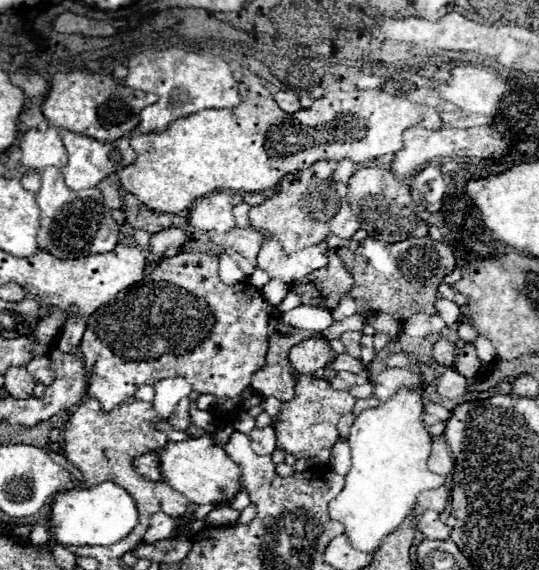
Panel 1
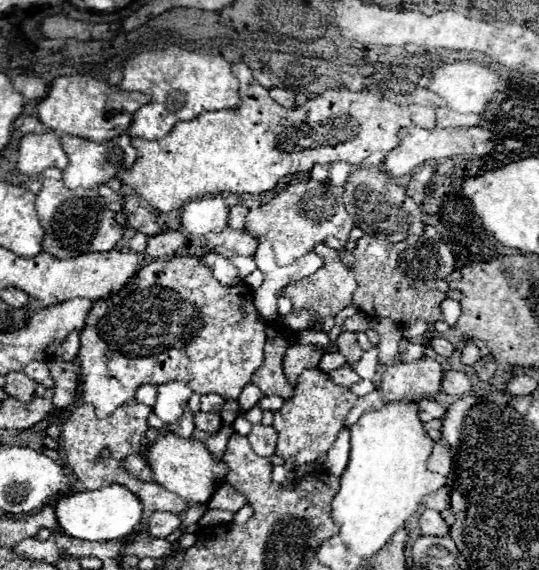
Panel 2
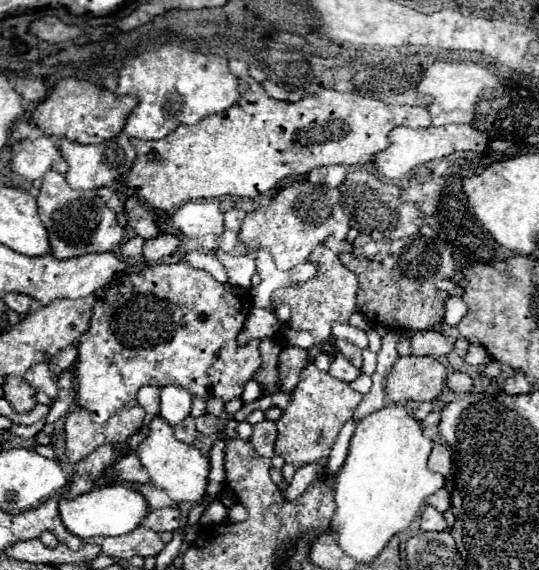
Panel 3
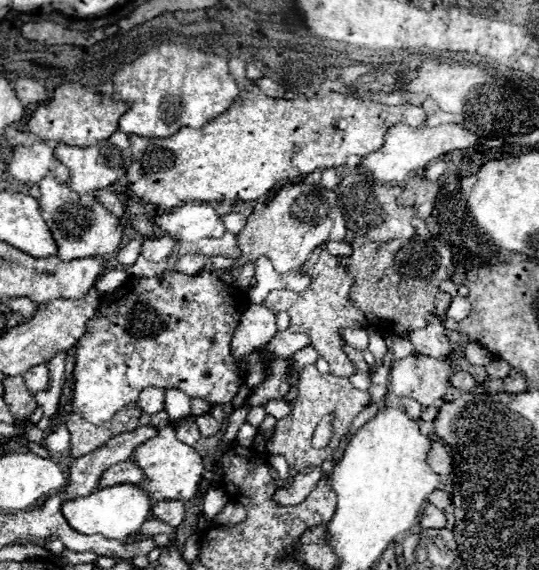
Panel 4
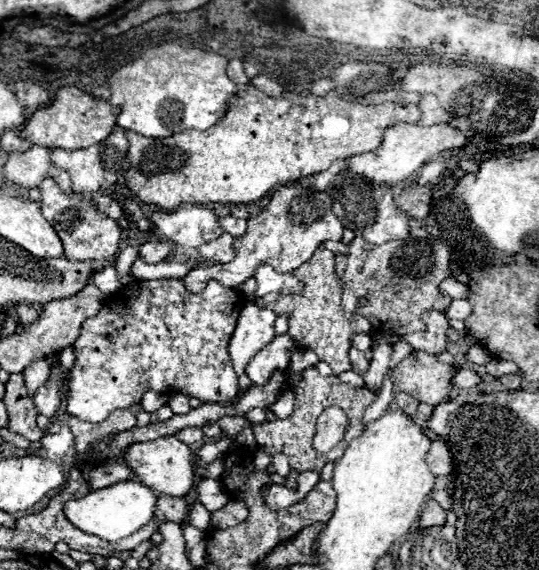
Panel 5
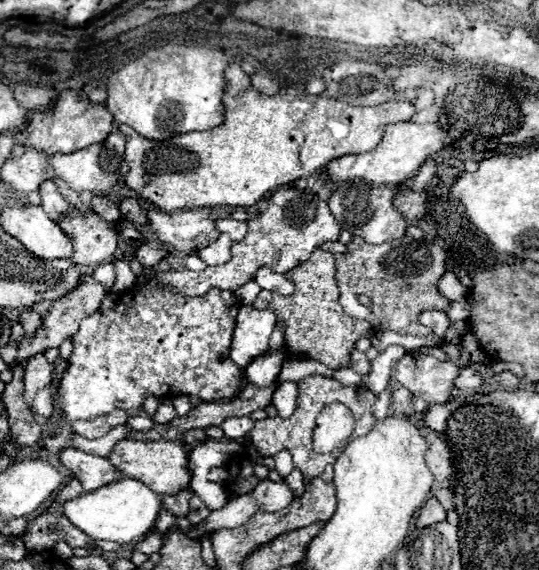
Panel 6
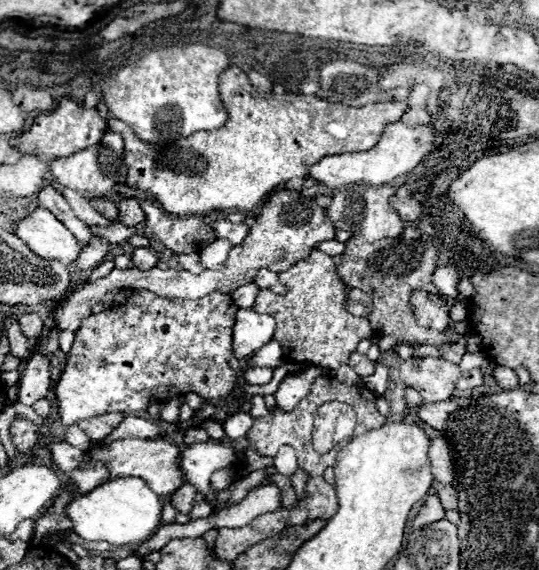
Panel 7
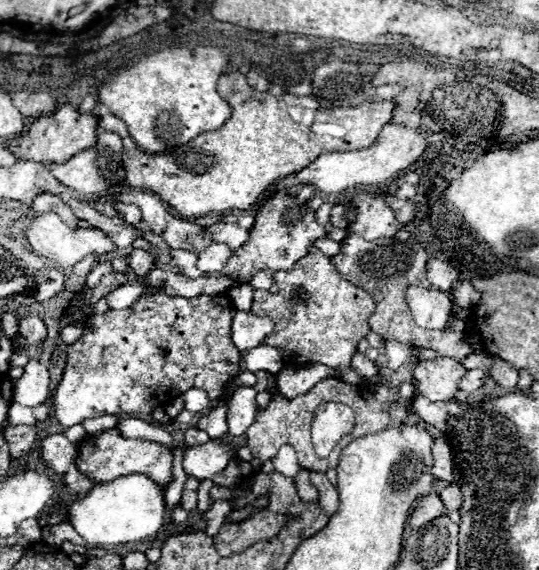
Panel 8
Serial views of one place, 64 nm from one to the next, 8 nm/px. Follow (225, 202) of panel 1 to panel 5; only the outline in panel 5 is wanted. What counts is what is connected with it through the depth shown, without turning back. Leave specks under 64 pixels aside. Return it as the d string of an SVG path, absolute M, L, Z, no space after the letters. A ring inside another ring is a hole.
M188 204L174 212L154 212L150 220L154 228L178 248L200 248L224 234L214 212L200 204Z

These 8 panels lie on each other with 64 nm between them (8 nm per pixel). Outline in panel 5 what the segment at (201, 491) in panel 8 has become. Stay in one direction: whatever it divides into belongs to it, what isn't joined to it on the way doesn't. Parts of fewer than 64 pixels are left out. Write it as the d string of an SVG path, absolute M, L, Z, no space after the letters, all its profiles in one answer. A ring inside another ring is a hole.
M198 501L190 507L189 523L204 531L210 527L210 512Z

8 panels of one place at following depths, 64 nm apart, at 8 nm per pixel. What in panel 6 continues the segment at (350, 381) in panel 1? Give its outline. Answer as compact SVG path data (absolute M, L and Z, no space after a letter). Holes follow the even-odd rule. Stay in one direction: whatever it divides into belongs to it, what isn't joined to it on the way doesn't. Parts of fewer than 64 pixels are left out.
M316 248L310 254L310 260L302 262L298 268L292 268L284 276L292 280L294 292L290 296L280 296L274 292L260 292L254 308L270 310L276 314L284 330L284 348L286 354L296 358L312 358L326 364L332 370L340 366L350 366L350 352L358 338L368 338L372 326L366 320L356 320L344 314L338 298L340 290L334 278L334 256Z

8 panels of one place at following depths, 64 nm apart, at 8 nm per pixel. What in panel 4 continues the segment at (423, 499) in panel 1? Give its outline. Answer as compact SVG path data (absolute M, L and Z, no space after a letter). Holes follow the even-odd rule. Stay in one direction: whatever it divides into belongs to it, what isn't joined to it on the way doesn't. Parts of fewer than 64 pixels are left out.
M434 490L434 492L428 496L428 500L430 500L434 506L438 506L440 510L446 510L446 508L450 506L450 496L448 496L444 490Z

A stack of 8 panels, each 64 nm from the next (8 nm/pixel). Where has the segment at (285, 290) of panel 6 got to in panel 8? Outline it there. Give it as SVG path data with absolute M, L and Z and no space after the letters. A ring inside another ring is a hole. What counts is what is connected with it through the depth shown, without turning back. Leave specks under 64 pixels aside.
M260 270L260 272L250 280L250 284L252 284L252 288L256 288L256 290L268 290L268 292L276 292L276 290L278 290L276 284L274 284L274 280L272 280L272 272L270 272L270 270Z

